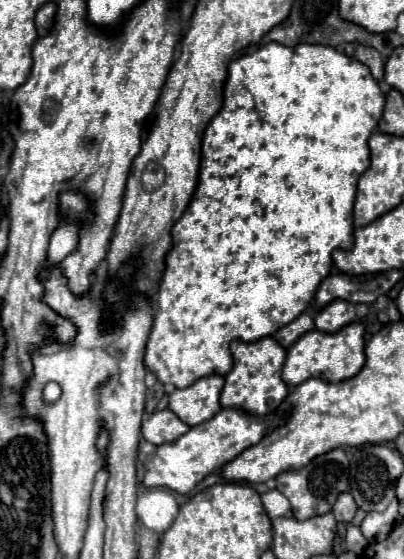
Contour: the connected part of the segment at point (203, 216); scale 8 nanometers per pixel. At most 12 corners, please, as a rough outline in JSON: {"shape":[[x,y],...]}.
{"shape":[[328,45],[228,65],[144,365],[188,387],[350,249],[384,93]]}

